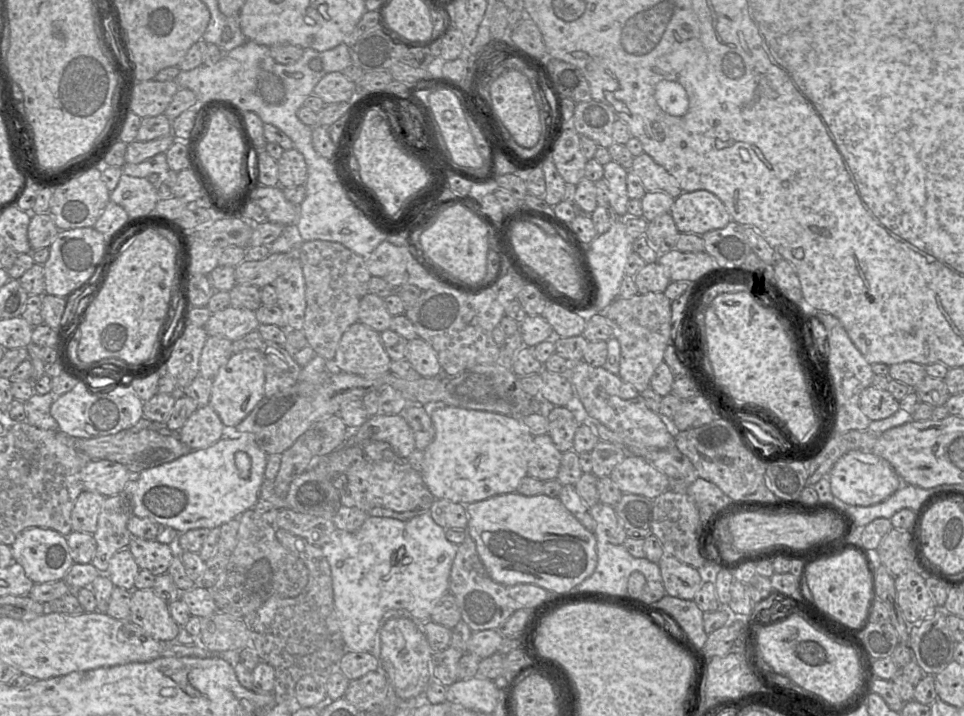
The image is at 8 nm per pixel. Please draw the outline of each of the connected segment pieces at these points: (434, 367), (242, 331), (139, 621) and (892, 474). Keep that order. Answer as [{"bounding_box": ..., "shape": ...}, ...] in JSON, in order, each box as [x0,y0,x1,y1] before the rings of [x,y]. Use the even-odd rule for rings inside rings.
[{"bounding_box":[405,337,442,378],"shape":[[[419,337],[407,342],[405,359],[424,378],[438,377],[442,373],[436,351]]]},{"bounding_box":[204,305,259,341],"shape":[[[230,305],[212,313],[204,328],[208,336],[224,337],[235,341],[257,330],[259,325],[255,311]]]},{"bounding_box":[129,589,181,641],"shape":[[[152,589],[131,591],[129,620],[158,641],[176,641],[181,628],[171,617],[168,604]]]},{"bounding_box":[828,450,904,506],"shape":[[[852,450],[843,455],[832,467],[828,474],[831,492],[838,502],[852,506],[871,506],[878,504],[904,484],[891,464],[873,454]]]}]

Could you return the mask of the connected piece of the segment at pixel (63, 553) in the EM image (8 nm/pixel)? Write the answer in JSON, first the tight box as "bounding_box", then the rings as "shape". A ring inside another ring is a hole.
{"bounding_box":[11,527,74,583],"shape":[[[30,527],[23,530],[11,545],[11,550],[14,561],[23,567],[34,583],[63,580],[74,563],[66,536],[50,528]]]}

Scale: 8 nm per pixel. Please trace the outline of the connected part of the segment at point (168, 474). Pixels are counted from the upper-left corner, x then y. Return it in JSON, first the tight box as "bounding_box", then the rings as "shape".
{"bounding_box":[122,433,268,533],"shape":[[[242,433],[237,438],[221,438],[207,448],[191,450],[171,462],[133,475],[122,494],[129,498],[133,515],[167,525],[178,533],[197,528],[220,528],[223,524],[238,519],[259,501],[267,459],[268,454],[259,448],[251,433]]]}

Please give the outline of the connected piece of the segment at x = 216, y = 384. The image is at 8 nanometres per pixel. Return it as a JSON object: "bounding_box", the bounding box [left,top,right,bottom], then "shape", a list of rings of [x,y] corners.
{"bounding_box":[209,349,264,427],"shape":[[[246,349],[233,353],[212,379],[209,404],[227,427],[237,426],[254,409],[264,395],[263,359],[258,350]]]}

